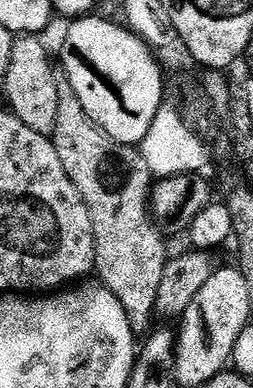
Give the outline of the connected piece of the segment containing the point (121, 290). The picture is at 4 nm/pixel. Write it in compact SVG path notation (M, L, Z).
M57 78L57 89L58 114L50 138L54 149L58 149L58 157L62 160L62 169L66 169L66 177L74 181L74 189L78 189L90 213L96 246L95 274L100 274L99 282L106 289L110 289L110 293L114 293L114 297L118 299L118 305L126 309L132 334L137 337L147 336L154 327L152 319L154 320L156 315L158 289L162 286L162 277L170 258L168 247L164 244L165 236L152 221L150 200L154 177L135 146L121 145L113 141L104 128L90 118L86 109L82 109L82 101L78 101L68 79Z

